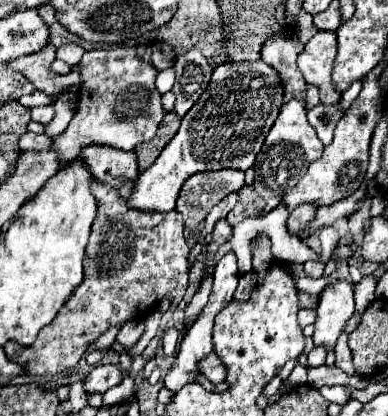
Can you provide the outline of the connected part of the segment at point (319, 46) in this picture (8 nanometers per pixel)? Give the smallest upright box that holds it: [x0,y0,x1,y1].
[298,30,340,104]

